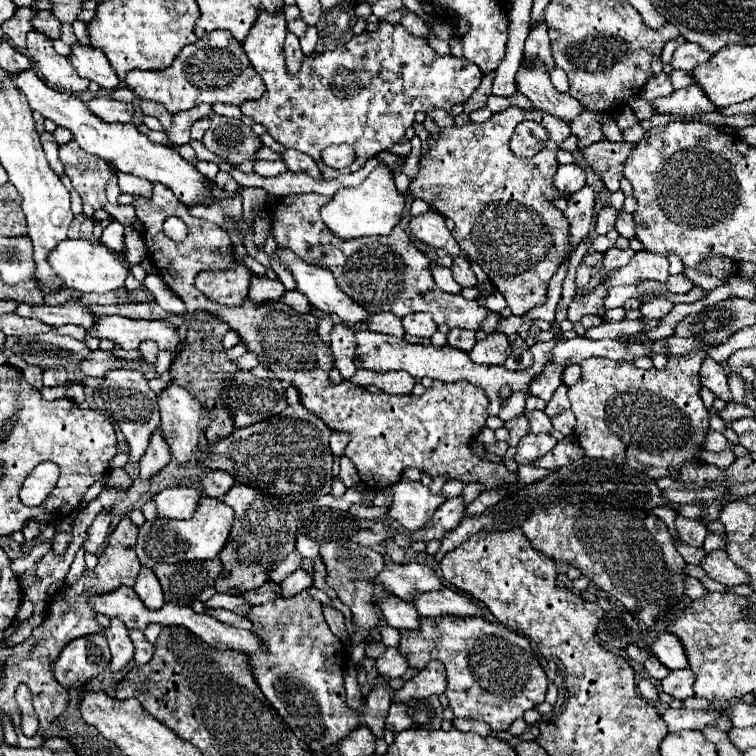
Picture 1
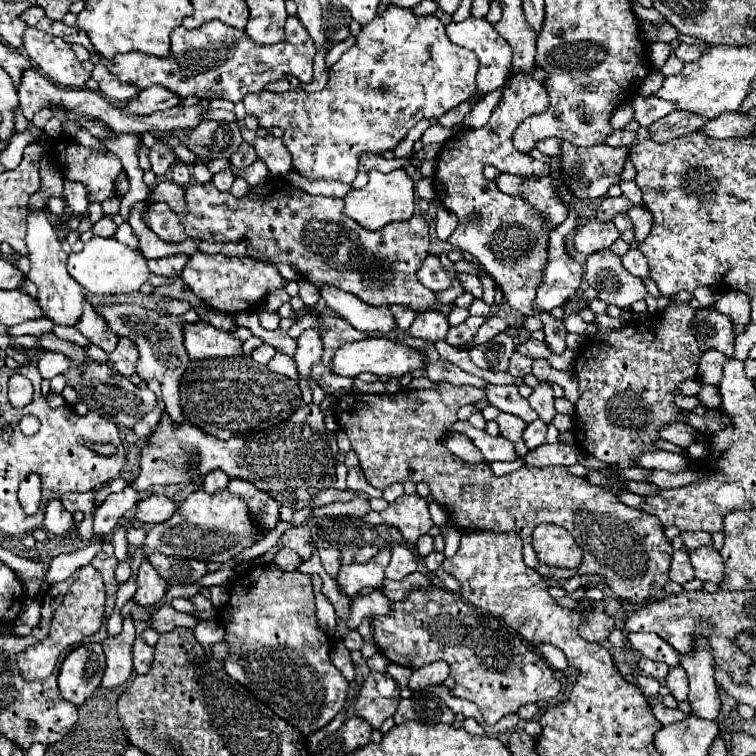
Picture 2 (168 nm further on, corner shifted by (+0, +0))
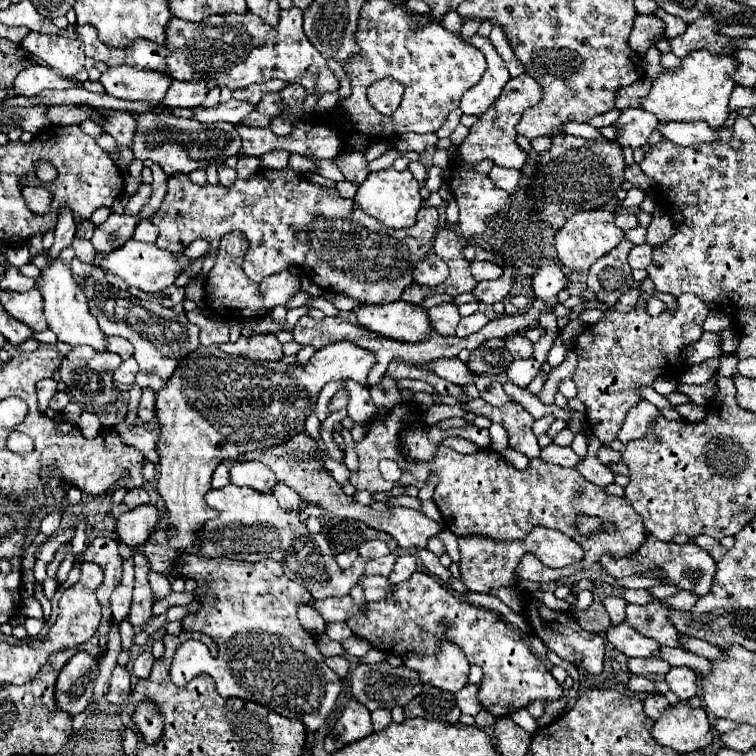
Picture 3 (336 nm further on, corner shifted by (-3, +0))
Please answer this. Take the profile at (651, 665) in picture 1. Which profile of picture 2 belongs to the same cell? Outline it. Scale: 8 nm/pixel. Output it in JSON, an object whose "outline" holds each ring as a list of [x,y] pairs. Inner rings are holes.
{"outline":[[[641,658],[641,660],[637,662],[637,666],[641,668],[643,674],[647,674],[647,676],[659,680],[659,682],[663,682],[665,676],[667,676],[667,672],[669,672],[669,666],[667,666],[667,664],[663,664],[663,662],[653,662],[653,660],[647,660],[647,658]]]}

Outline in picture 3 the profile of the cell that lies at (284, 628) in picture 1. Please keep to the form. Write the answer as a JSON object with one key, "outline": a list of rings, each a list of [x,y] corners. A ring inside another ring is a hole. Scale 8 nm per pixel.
{"outline":[[[184,552],[176,574],[180,578],[194,578],[198,582],[196,598],[204,602],[198,612],[182,618],[182,628],[208,634],[218,642],[220,654],[218,658],[212,658],[210,652],[208,658],[174,658],[170,666],[172,682],[186,686],[194,676],[206,672],[214,678],[220,696],[254,700],[286,718],[304,722],[308,732],[316,732],[334,710],[342,680],[326,666],[314,634],[296,616],[298,608],[312,600],[312,594],[288,580],[282,564],[276,560],[250,564],[240,560],[208,560]]]}

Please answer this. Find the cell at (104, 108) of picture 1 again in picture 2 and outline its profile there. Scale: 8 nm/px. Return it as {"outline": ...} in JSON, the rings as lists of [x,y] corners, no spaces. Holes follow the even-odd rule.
{"outline":[[[151,86],[143,90],[135,100],[131,100],[123,110],[133,112],[133,114],[153,114],[157,110],[167,110],[177,104],[181,104],[181,96],[173,96],[173,92],[161,88],[161,86]]]}

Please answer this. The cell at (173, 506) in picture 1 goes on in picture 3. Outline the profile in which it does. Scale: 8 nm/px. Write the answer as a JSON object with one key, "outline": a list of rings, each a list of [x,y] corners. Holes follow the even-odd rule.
{"outline":[[[144,504],[124,512],[116,520],[116,534],[128,546],[140,546],[148,540],[160,522],[160,512],[152,504]]]}

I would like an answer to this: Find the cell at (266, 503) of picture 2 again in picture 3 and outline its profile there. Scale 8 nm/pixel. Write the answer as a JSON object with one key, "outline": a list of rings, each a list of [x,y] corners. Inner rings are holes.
{"outline":[[[236,462],[230,468],[230,482],[234,486],[248,486],[262,494],[272,494],[274,474],[260,462]]]}

